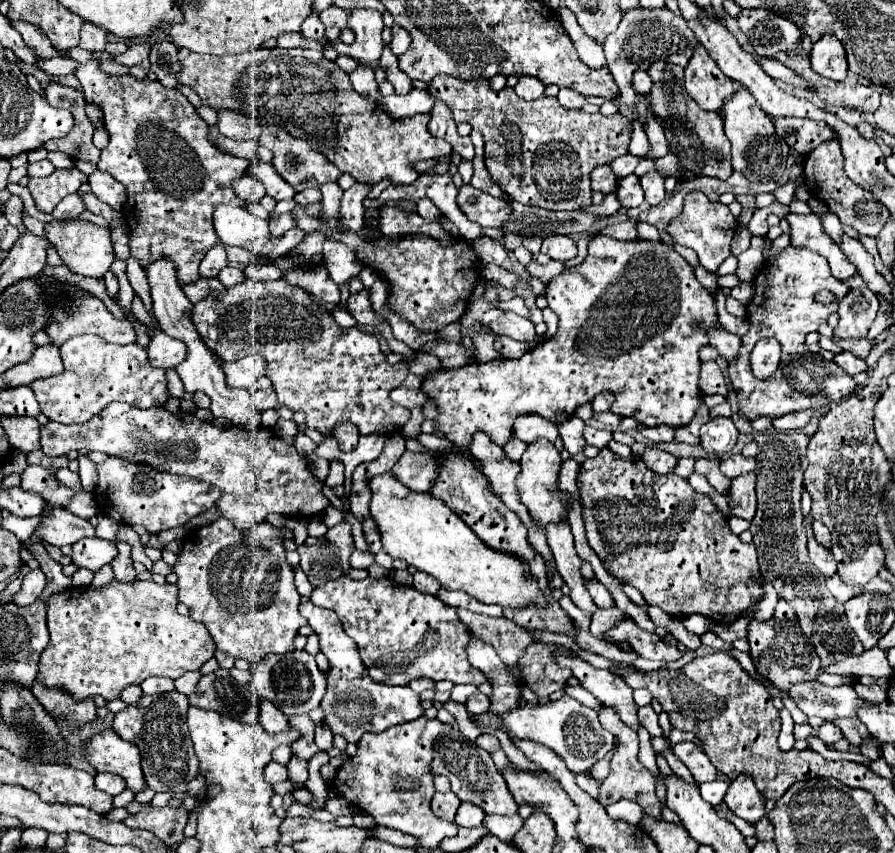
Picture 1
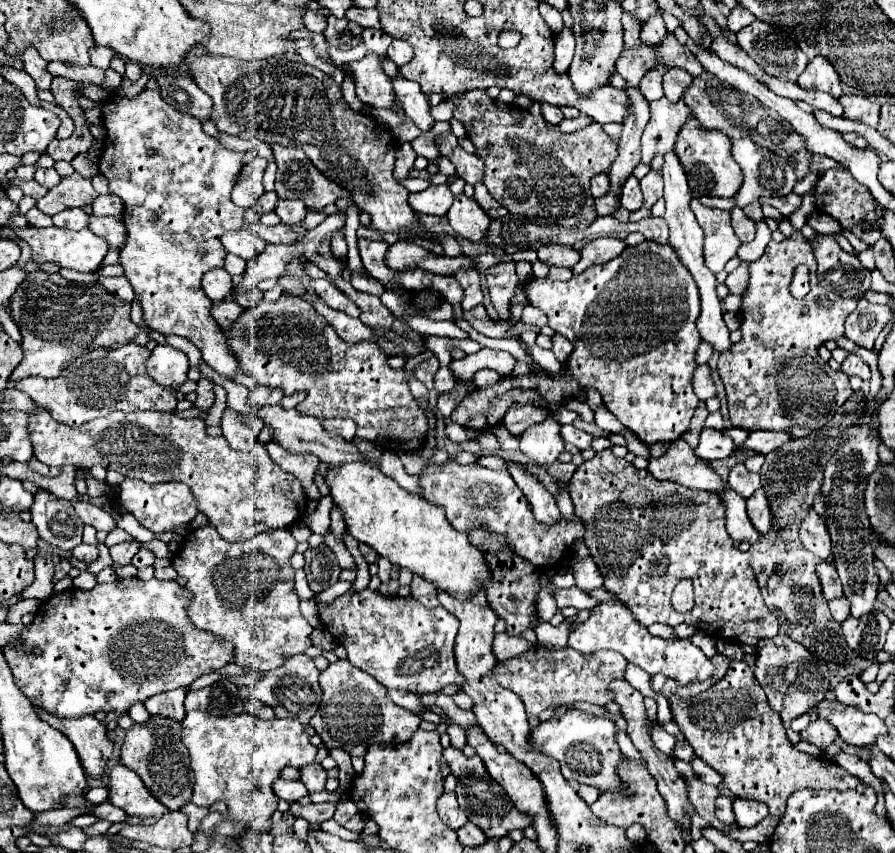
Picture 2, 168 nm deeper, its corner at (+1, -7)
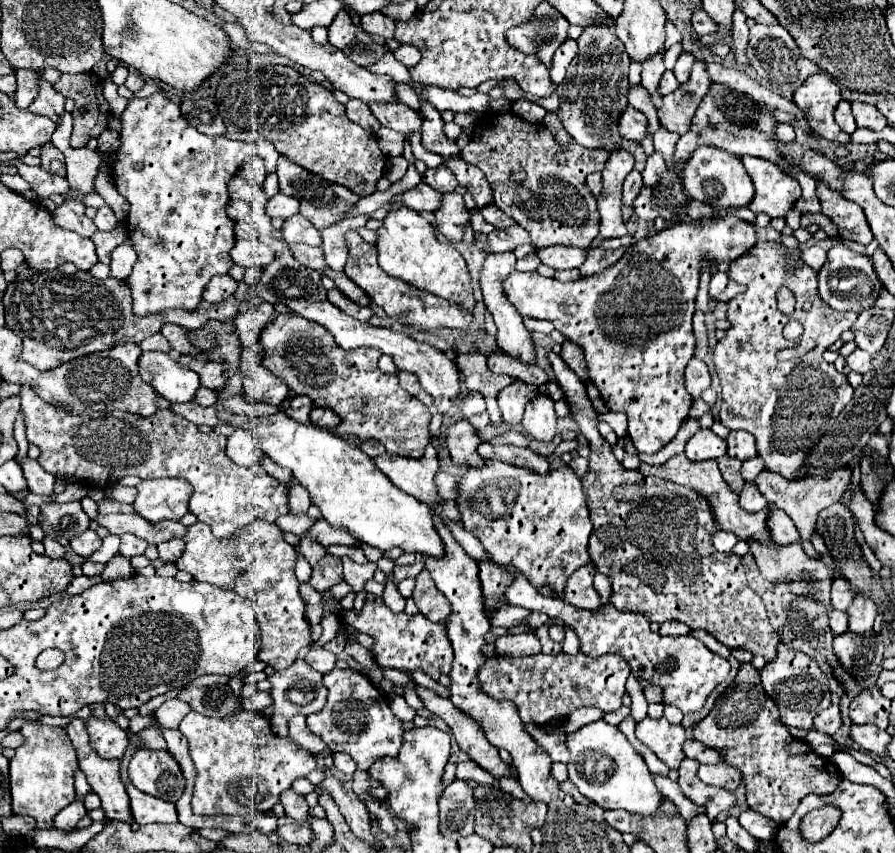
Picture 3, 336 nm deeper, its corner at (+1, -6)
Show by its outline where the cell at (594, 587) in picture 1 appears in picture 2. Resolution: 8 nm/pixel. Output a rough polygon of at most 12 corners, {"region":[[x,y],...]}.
{"region":[[590,556],[572,560],[576,586],[586,592],[602,586]]}

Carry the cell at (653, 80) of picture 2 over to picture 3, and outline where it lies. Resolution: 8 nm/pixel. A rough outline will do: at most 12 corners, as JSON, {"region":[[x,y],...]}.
{"region":[[664,71],[658,93],[670,95],[680,83],[672,71]]}

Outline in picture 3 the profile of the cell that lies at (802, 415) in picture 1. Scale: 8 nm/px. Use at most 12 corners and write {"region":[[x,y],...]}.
{"region":[[748,431],[726,437],[728,455],[746,461],[758,455],[756,439]]}

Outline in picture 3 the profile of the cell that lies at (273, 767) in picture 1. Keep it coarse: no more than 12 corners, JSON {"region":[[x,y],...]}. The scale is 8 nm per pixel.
{"region":[[292,789],[282,791],[280,803],[288,817],[314,821],[304,797]]}

